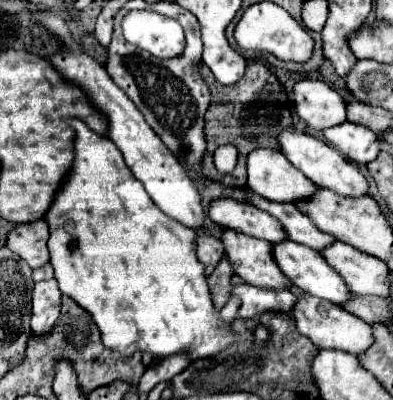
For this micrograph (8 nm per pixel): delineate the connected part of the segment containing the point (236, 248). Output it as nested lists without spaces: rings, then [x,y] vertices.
[[[221,230],[221,242],[233,272],[247,284],[261,288],[289,288],[291,280],[273,260],[271,244],[235,230]]]

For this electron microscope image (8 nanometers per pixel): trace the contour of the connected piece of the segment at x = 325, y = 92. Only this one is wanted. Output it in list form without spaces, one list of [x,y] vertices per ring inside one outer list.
[[[303,78],[293,86],[295,112],[309,128],[321,132],[323,128],[345,122],[345,102],[327,82]]]

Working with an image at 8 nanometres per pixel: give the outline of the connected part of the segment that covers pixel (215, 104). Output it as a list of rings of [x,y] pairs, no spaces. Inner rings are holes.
[[[249,62],[245,76],[233,86],[221,86],[205,64],[199,64],[199,74],[211,90],[211,104],[205,114],[205,138],[207,138],[207,154],[203,156],[203,174],[211,180],[217,180],[225,186],[243,186],[247,182],[245,172],[245,158],[255,148],[279,148],[275,136],[285,128],[291,126],[291,112],[289,100],[283,92],[279,80],[269,72],[269,68],[261,62]],[[221,144],[233,144],[239,150],[237,166],[231,174],[219,174],[213,166],[213,152]]]

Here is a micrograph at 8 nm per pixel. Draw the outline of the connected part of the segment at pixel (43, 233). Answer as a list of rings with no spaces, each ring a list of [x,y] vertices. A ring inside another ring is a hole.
[[[41,218],[37,222],[19,224],[7,236],[7,248],[19,254],[31,268],[39,268],[49,262],[49,228],[47,222]]]

